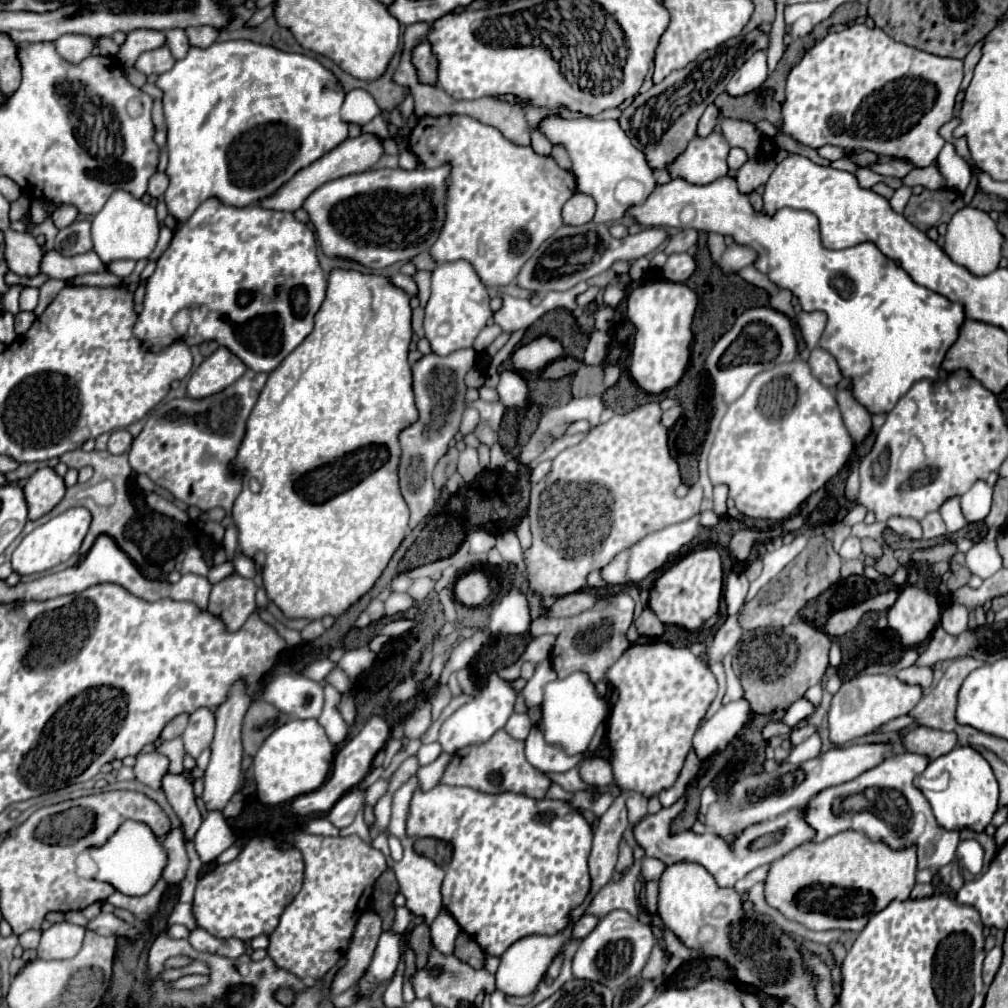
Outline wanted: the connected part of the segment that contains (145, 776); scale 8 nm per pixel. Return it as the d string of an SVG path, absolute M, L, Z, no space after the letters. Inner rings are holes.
M159 753L137 755L135 777L137 777L141 783L157 789L157 787L161 787L161 777L167 773L167 767L169 767L167 757L159 755Z

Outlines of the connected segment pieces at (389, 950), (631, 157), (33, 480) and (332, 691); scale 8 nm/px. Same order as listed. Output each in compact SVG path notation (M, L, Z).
M393 929L383 931L373 955L373 961L365 973L365 977L359 981L361 993L369 993L375 983L387 981L393 977L399 963L399 933Z
M547 117L539 125L539 131L551 143L561 143L567 147L573 161L571 171L577 181L577 191L591 195L597 203L597 213L593 217L593 221L597 223L611 223L623 219L629 207L641 205L641 201L645 201L649 193L657 187L655 171L647 163L645 153L631 143L631 139L623 133L617 121L565 121L561 117Z
M51 467L37 469L25 485L25 497L29 505L29 519L41 519L65 497L63 477L59 477Z
M325 685L325 705L323 705L323 711L317 721L325 729L329 741L333 745L339 745L347 737L347 731L349 731L341 717L339 701L341 701L341 693L333 685Z

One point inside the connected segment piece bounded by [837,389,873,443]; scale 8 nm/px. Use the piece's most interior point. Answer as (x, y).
(857, 420)

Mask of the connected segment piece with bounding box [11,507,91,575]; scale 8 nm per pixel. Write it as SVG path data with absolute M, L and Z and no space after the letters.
M75 507L75 509L69 509L69 511L53 517L45 525L33 529L29 535L23 537L23 541L17 545L17 549L11 555L13 571L17 571L19 575L33 575L33 573L47 571L55 565L67 561L73 553L79 551L81 541L89 529L89 521L91 521L89 511L83 507Z

